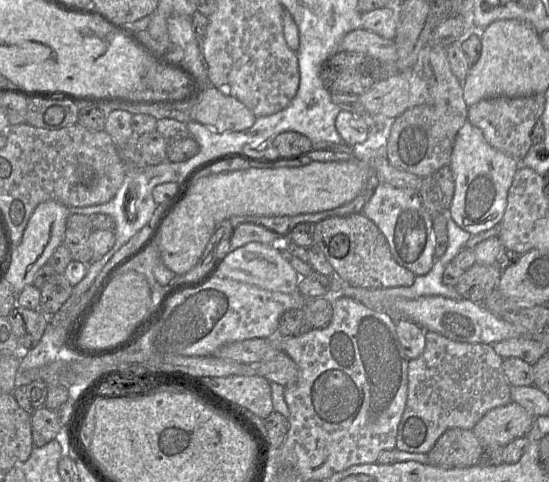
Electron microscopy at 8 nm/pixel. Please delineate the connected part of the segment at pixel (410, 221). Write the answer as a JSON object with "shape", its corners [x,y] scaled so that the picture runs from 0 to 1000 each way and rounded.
{"shape":[[[692,380],[659,442],[701,490],[718,537],[730,552],[758,573],[774,571],[787,558],[794,539],[789,450],[772,432],[763,396]]]}

